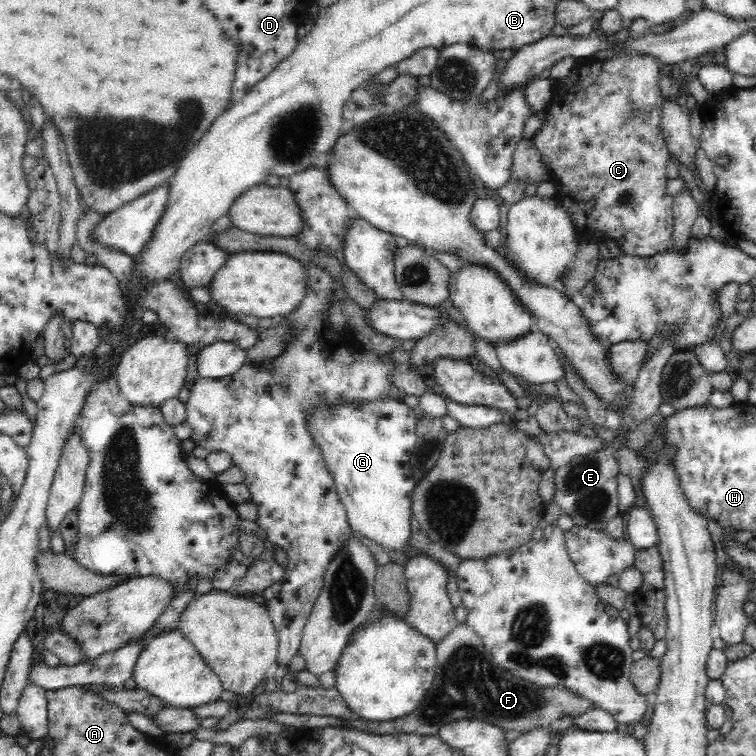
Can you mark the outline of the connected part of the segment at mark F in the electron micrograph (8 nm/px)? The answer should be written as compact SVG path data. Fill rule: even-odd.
M465 624L457 625L452 632L441 642L436 643L437 665L433 684L430 686L428 693L424 695L424 702L420 701L419 705L406 717L400 717L393 721L372 722L364 719L354 718L346 720L340 726L344 729L356 729L364 731L366 734L377 735L399 735L412 734L419 735L436 735L440 726L445 723L460 719L484 721L492 726L500 727L504 731L516 730L516 732L527 733L535 728L546 728L554 720L560 720L564 716L570 716L572 722L589 710L597 709L597 704L590 702L587 698L580 696L566 689L564 685L544 688L542 686L523 680L518 676L506 671L497 662L491 660L491 655L486 651L480 638Z

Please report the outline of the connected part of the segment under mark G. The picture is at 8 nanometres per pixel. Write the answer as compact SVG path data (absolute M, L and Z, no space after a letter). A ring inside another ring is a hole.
M388 399L377 403L360 406L344 404L334 410L316 410L307 418L307 429L323 450L324 460L335 480L337 495L344 505L352 532L376 542L389 554L406 556L406 550L410 547L411 494L417 482L412 472L411 458L421 439L416 434L416 416L405 402L401 404L396 399Z

